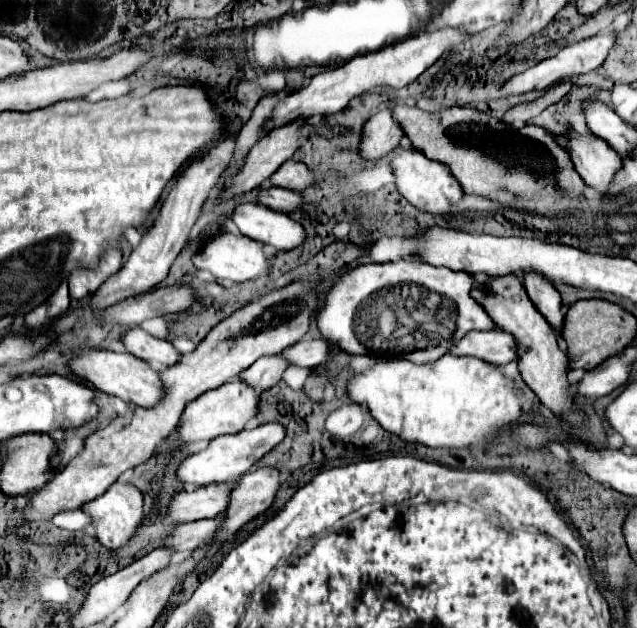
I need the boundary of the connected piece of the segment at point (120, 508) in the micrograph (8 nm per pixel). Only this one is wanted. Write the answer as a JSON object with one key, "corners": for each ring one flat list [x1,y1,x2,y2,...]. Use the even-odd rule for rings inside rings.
{"corners":[[113,483,99,499,89,501,81,509,93,517,93,525,97,529,97,539,107,549,123,549,131,541,131,537,137,533,137,529,145,517,143,493,133,485,121,485,121,483]]}

